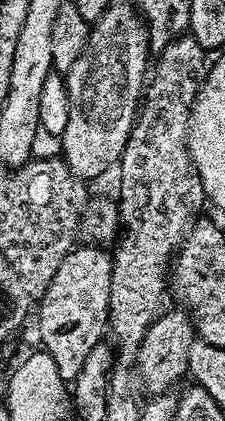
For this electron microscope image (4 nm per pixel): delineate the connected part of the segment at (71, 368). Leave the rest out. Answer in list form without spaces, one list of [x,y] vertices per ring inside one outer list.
[[[84,243],[62,259],[62,267],[54,271],[54,279],[50,281],[50,287],[46,287],[38,306],[40,341],[44,344],[41,345],[43,352],[58,363],[58,375],[62,375],[65,383],[75,382],[82,371],[82,363],[86,363],[86,355],[105,340],[111,278],[111,256],[103,248]]]

